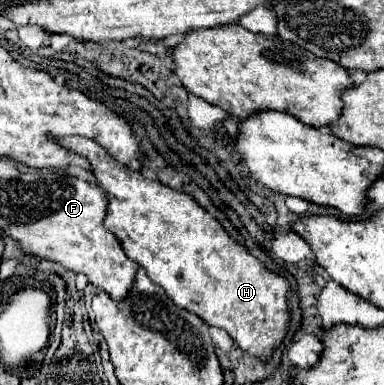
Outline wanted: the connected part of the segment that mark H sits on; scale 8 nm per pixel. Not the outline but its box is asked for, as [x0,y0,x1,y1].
[49,136,289,360]

